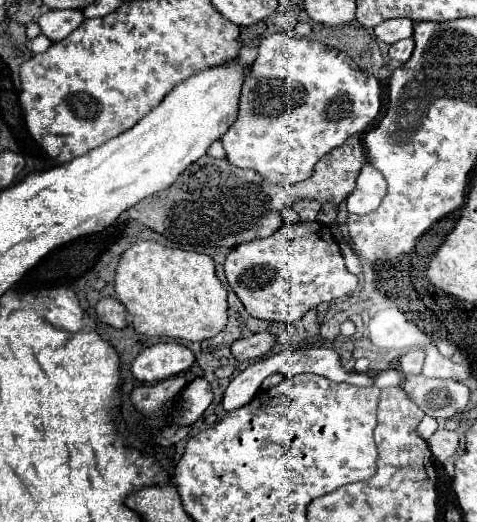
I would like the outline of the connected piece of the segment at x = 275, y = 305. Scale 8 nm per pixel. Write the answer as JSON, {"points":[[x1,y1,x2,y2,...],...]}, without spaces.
{"points":[[320,222,282,224,282,228,280,228,280,230,276,230,276,232,274,232,272,236,268,236,268,238,258,238,258,240,252,240,252,242,240,244,240,246,236,246,236,248,232,248,232,250,230,250,230,254,228,254,228,258,226,258,224,268,226,268,226,278,228,278,230,286,234,288,234,292,238,294,238,298,242,300,242,304,244,304,246,312,248,312,250,316,254,316,254,318,262,318,262,320,294,322,294,320,302,318,302,316,304,316,310,308,314,308,314,306,318,306,318,304,322,304,322,302,330,302,330,300,334,300,334,298,346,296,346,294,350,294,350,292,358,286,358,278,356,278,354,274,350,274,350,272,348,272,348,268,346,268,346,264,344,264,344,258,342,258,342,252,340,252,340,246,338,246,338,242,334,240,334,236,332,236,330,228,328,228,326,224,320,224]]}

